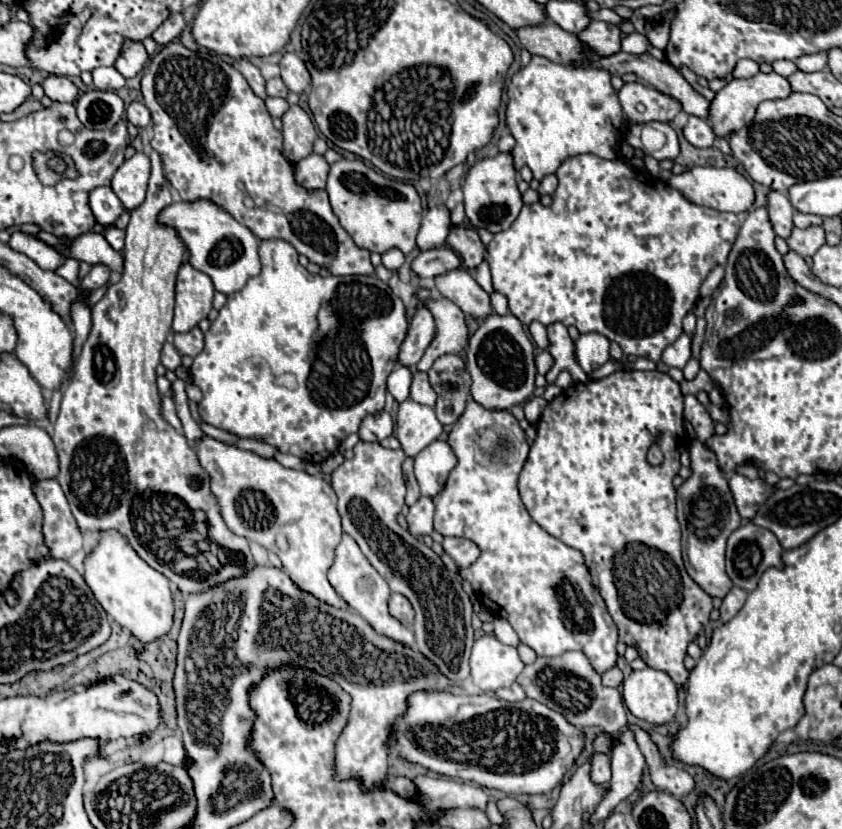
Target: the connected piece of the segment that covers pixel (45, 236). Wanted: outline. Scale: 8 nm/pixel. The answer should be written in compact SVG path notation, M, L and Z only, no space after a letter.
M39 232L37 234L41 240L47 240L47 244L55 244L55 248L59 248L59 252L63 252L65 256L73 256L81 262L89 262L93 264L103 264L107 266L115 276L123 274L123 254L113 250L107 240L103 238L103 234L81 234L79 238L75 238L71 242L71 246L67 248L65 244L61 244L53 234L49 232Z

